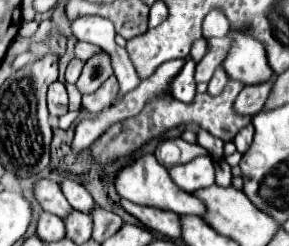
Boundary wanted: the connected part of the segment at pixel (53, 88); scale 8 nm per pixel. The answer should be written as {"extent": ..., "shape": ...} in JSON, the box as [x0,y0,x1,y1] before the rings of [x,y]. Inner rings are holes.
{"extent":[48,81,68,117],"shape":[[[56,81],[48,87],[48,109],[50,109],[50,115],[54,117],[68,113],[68,95],[66,95],[64,83]]]}

